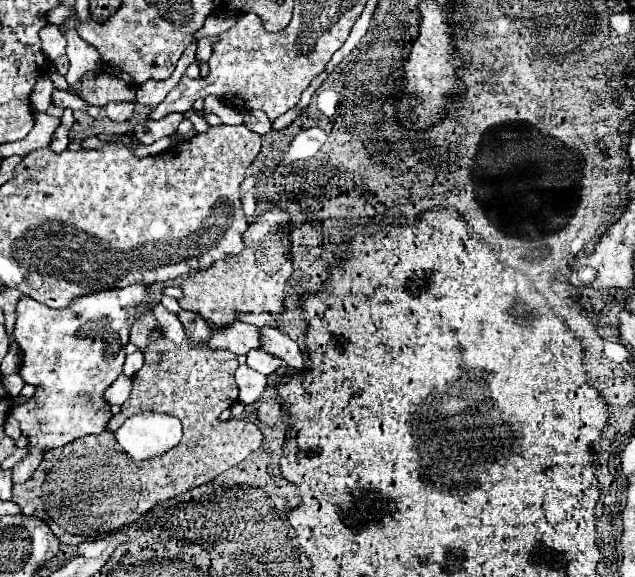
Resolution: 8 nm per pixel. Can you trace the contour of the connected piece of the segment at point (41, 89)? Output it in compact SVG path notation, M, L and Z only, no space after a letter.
M42 74L38 76L38 82L30 94L30 100L32 100L32 110L34 112L44 112L50 102L52 102L52 92L54 92L54 84L52 80L48 78L48 74Z

